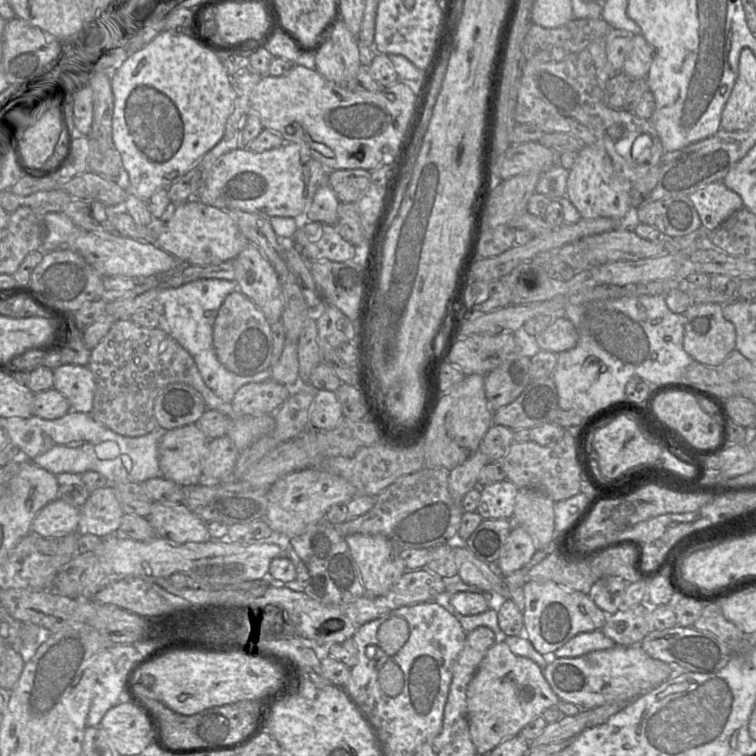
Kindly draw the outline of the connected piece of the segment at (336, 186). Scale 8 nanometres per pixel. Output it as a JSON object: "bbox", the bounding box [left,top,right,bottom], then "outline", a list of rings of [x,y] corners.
{"bbox":[327,169,370,203],"outline":[[[364,169],[328,171],[327,182],[339,202],[355,203],[369,185],[370,172]]]}

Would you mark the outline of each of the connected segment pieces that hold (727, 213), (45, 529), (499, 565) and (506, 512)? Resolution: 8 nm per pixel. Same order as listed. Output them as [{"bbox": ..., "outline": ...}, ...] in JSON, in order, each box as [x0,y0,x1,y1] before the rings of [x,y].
[{"bbox":[689,181,743,233],"outline":[[[722,181],[713,182],[689,195],[704,232],[713,233],[743,207],[741,197]]]},{"bbox":[31,497,80,538],"outline":[[[57,497],[38,511],[31,525],[31,533],[46,538],[63,537],[77,533],[79,520],[80,507]]]},{"bbox":[496,526,535,576],"outline":[[[516,526],[507,538],[496,562],[496,569],[502,576],[508,576],[525,566],[535,553],[533,538],[521,526]]]},{"bbox":[477,479,518,519],"outline":[[[507,479],[481,488],[477,512],[483,519],[512,519],[518,490]]]}]

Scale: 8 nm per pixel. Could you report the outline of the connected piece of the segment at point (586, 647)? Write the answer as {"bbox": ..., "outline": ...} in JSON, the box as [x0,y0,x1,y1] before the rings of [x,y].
{"bbox":[554,630,616,658],"outline":[[[601,630],[579,633],[554,652],[557,658],[579,657],[592,651],[606,650],[616,643]]]}

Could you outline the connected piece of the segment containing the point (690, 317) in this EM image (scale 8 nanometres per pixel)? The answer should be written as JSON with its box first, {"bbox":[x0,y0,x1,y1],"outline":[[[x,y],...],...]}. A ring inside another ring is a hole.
{"bbox":[683,303,735,368],"outline":[[[716,303],[691,304],[683,314],[685,316],[683,340],[685,352],[694,361],[713,368],[718,367],[735,349],[735,327],[723,317],[722,306]]]}

